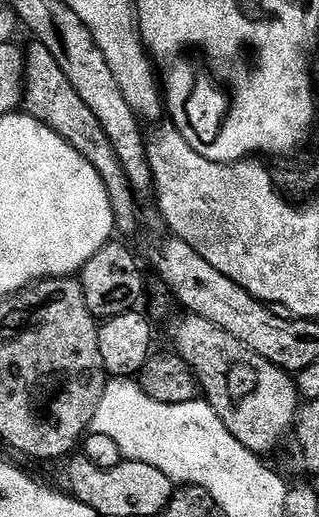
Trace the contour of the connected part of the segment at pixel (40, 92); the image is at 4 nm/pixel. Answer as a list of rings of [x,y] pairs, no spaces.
[[[50,61],[26,64],[22,106],[26,114],[41,121],[50,131],[56,131],[74,151],[81,153],[95,166],[105,185],[107,196],[111,198],[116,228],[127,235],[133,234],[139,227],[139,207],[135,204],[137,202],[135,190],[129,185],[125,171],[121,169],[121,163],[113,153],[109,137],[105,137],[97,117],[89,113],[89,105],[85,105],[81,97],[77,97],[77,89],[69,85],[69,77],[61,73],[61,65]]]

